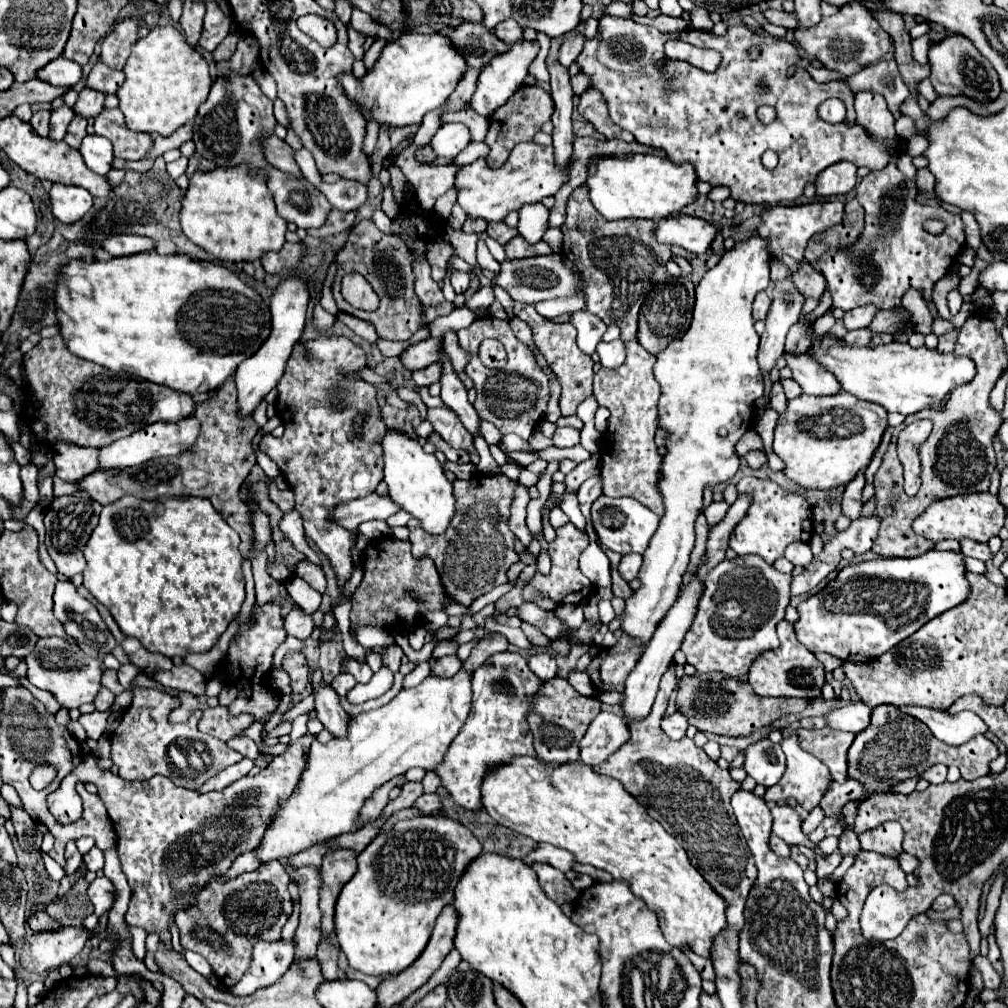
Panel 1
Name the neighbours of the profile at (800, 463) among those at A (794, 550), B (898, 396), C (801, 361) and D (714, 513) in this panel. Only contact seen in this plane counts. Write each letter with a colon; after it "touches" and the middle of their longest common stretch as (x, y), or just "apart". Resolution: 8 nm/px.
A: apart
B: touches (866, 400)
C: touches (822, 395)
D: apart

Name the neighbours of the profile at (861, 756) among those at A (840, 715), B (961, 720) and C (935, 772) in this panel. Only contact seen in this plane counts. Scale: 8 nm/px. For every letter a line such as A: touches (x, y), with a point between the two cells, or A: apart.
A: touches (869, 723)
B: touches (933, 734)
C: touches (932, 766)

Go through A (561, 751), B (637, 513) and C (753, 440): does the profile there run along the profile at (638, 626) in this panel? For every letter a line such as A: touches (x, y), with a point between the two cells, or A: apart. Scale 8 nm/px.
A: apart
B: touches (653, 535)
C: touches (738, 440)

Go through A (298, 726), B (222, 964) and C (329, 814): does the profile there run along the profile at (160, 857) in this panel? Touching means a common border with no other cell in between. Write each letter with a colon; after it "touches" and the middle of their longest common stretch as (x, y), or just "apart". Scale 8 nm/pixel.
A: touches (300, 736)
B: touches (192, 902)
C: touches (277, 805)

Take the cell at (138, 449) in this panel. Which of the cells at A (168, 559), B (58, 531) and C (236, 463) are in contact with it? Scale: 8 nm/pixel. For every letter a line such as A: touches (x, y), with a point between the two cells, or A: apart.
A: apart
B: apart
C: touches (162, 456)

